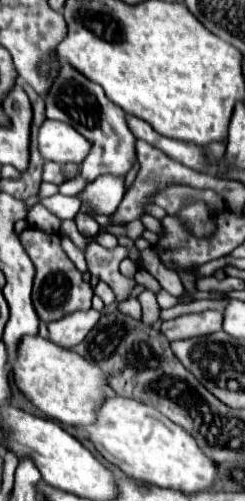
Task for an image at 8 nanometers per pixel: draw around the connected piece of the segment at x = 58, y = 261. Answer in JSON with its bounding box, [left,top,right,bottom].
[20,227,94,321]

